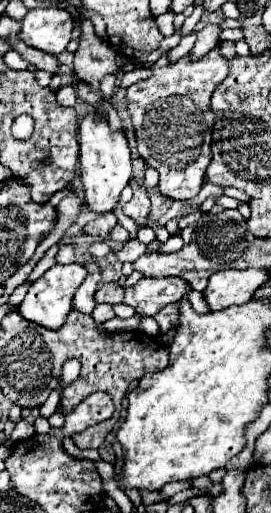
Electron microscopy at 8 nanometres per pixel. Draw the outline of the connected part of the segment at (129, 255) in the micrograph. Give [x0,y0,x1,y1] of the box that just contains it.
[114,240,146,262]

